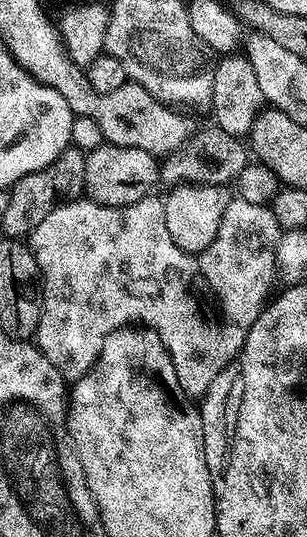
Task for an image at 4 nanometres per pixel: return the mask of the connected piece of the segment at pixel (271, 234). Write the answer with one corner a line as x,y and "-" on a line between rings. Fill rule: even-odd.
148,196
128,206
102,206
99,202
90,200
65,202
57,208
53,208
53,212
49,212
49,216
45,216
45,220
41,220
41,224
37,224
35,231
29,235
31,254
39,265
38,277
41,279
43,287
43,311
39,326
35,329
33,342
45,356
45,360
49,360
49,364
53,364
53,368
57,368
57,372
61,372
63,381
68,384
75,383
81,376
85,376
85,372
89,372
89,368
93,368
105,340
114,330
132,324
142,324
148,330
157,331
161,336
161,340
173,360
183,390
189,396
202,396
212,389
211,385
218,380
219,373
230,362
232,365
242,353
245,340
249,336
257,316
263,311
264,305
268,301
269,295
267,293
270,292
271,285
277,282
275,253
281,228
277,224
277,216
273,216
270,205
251,204
238,196
232,197
229,208
225,208
225,216
221,220
221,228
219,229
219,238
215,243
204,250
202,254
186,254
184,250
177,248
177,244
173,244
173,236
169,236
169,228
165,228
163,198
155,197

